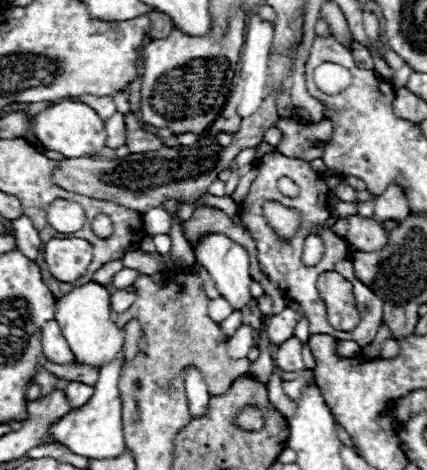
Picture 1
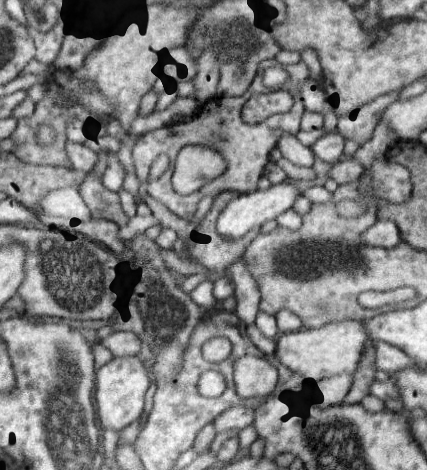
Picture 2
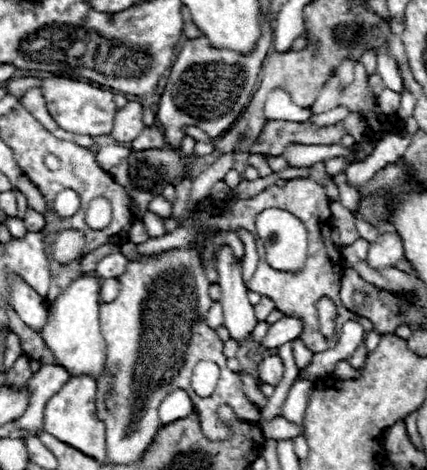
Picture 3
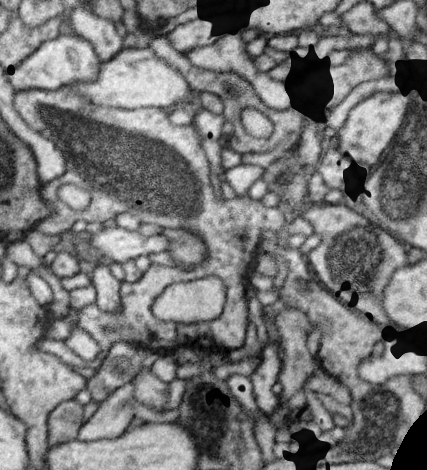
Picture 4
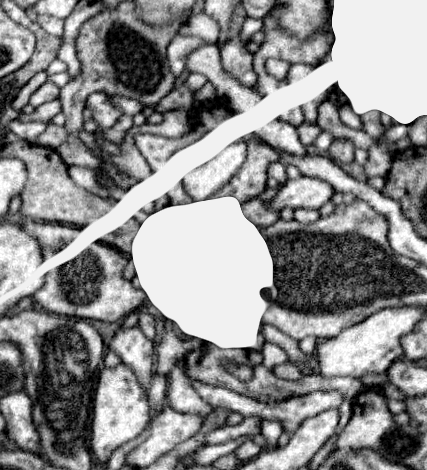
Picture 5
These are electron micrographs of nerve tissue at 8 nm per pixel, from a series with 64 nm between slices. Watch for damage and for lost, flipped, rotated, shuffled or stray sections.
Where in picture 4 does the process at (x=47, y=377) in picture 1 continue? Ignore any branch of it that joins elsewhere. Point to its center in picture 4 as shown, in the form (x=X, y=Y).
(x=107, y=5)

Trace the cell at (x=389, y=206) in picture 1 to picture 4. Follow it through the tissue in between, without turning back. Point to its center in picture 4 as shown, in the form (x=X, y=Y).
(x=152, y=392)

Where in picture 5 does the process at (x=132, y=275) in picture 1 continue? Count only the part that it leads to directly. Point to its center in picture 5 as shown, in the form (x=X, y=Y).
(x=273, y=355)

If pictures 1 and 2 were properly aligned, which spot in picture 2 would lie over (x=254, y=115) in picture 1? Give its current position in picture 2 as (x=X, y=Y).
(x=90, y=206)

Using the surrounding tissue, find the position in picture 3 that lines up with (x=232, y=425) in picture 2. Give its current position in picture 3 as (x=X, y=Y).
(x=24, y=208)

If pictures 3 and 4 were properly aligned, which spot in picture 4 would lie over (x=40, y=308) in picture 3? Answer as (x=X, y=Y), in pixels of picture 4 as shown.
(x=179, y=50)

